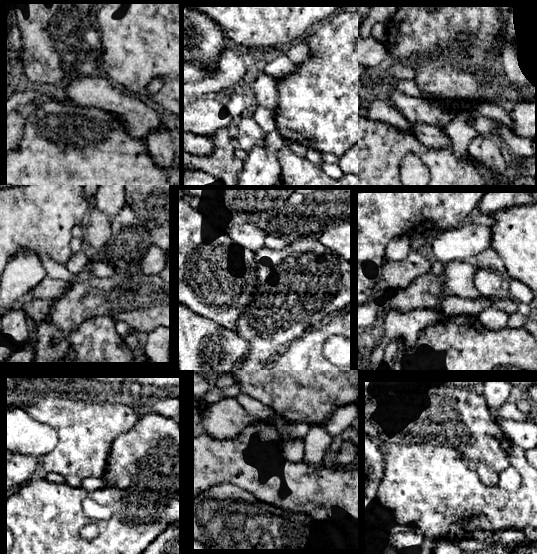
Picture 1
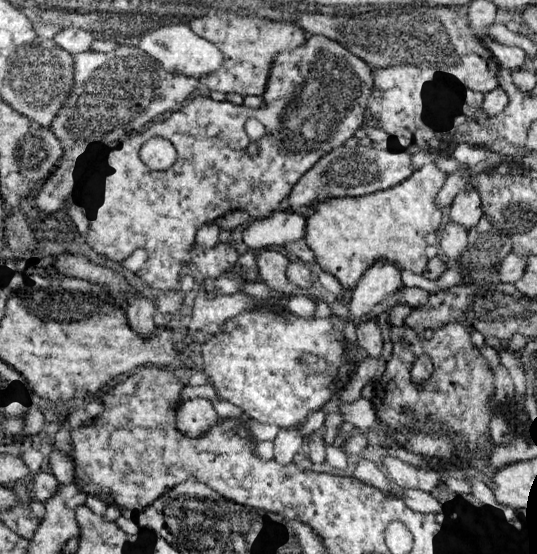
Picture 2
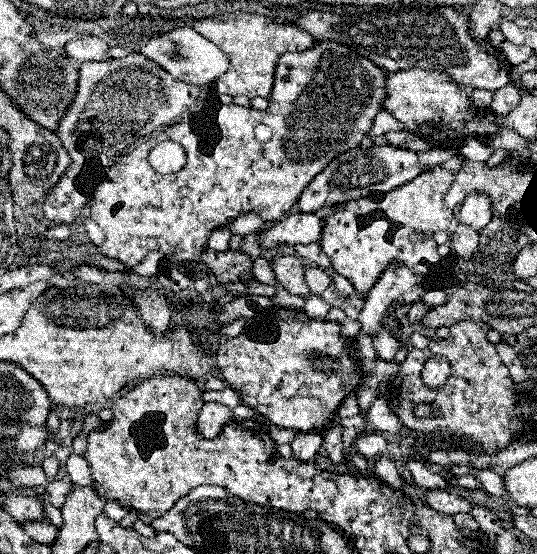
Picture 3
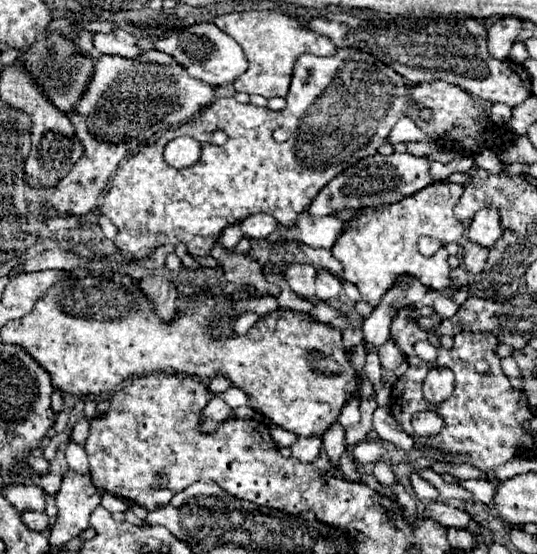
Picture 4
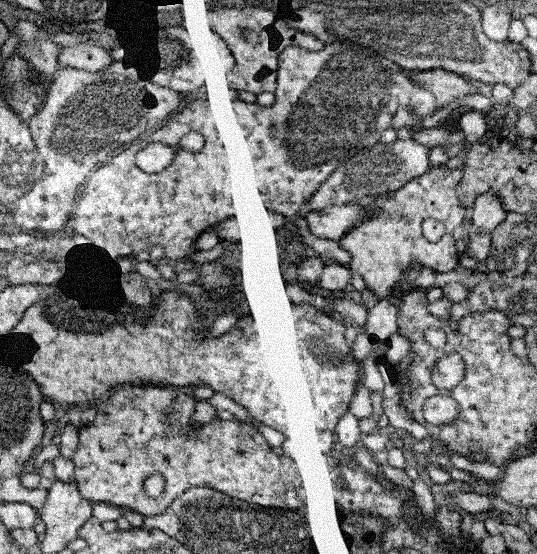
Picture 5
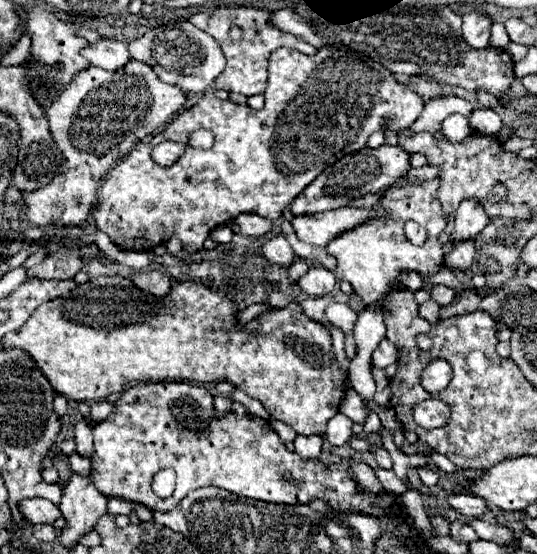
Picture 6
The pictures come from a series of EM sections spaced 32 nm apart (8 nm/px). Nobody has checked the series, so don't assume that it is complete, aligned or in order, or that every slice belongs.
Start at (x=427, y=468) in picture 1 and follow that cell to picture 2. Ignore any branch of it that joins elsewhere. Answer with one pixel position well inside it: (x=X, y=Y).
(x=416, y=103)

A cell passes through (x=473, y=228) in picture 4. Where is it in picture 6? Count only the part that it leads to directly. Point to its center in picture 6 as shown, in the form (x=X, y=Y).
(x=469, y=221)

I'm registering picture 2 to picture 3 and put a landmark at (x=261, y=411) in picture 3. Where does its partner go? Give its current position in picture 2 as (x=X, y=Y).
(x=245, y=407)

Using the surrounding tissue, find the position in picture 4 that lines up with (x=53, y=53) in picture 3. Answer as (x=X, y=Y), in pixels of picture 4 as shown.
(x=75, y=43)

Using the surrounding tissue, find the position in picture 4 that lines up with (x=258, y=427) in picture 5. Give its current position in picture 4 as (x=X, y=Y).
(x=270, y=426)

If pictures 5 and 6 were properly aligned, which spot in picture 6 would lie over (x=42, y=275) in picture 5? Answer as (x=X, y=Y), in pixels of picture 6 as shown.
(x=56, y=271)

